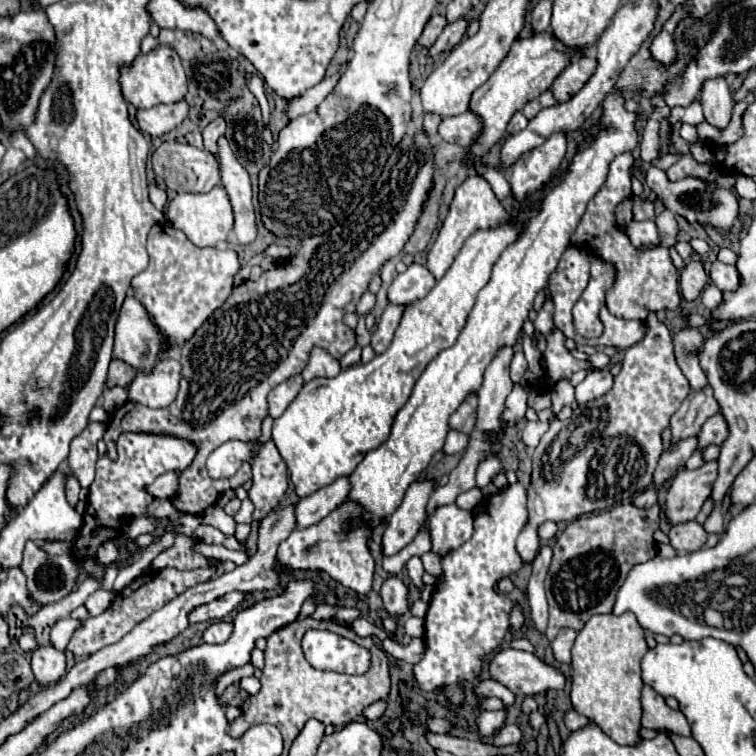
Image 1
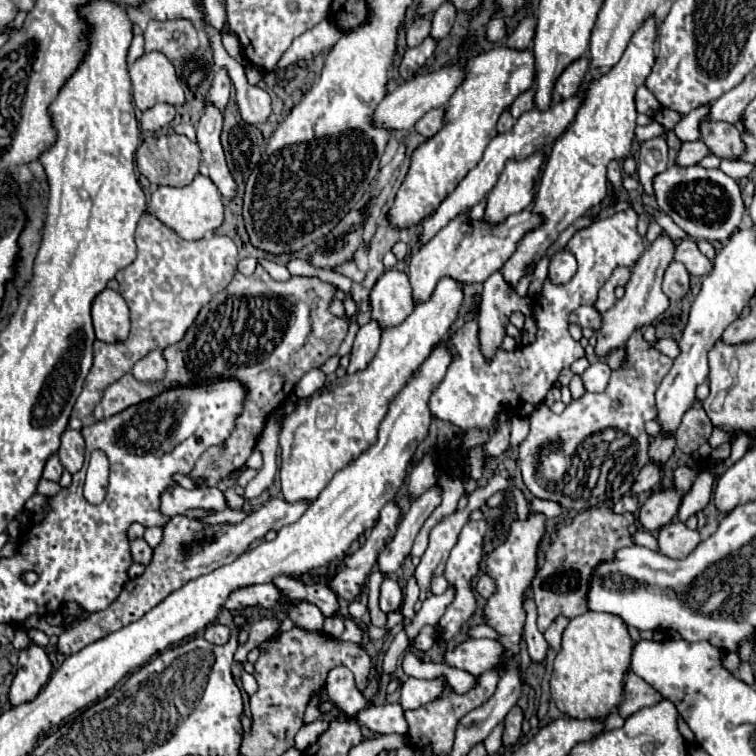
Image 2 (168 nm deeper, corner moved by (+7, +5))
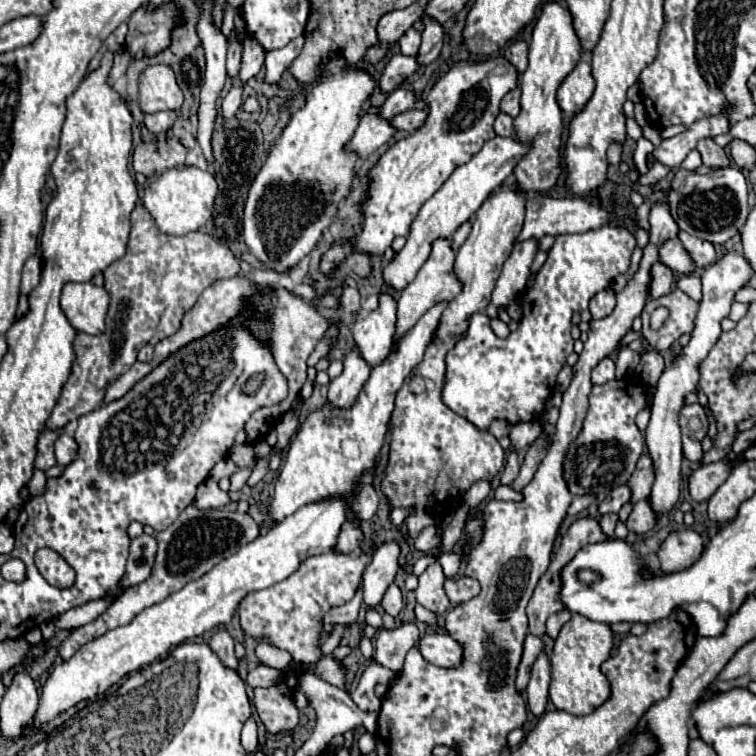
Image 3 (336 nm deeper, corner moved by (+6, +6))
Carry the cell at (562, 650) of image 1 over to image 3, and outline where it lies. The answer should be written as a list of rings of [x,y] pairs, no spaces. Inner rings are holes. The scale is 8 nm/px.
[[[562,610],[562,612],[552,614],[552,616],[548,618],[548,622],[546,622],[546,626],[548,626],[548,636],[556,640],[556,638],[558,638],[560,628],[562,628],[568,620],[570,620],[570,612],[568,612],[568,610]]]

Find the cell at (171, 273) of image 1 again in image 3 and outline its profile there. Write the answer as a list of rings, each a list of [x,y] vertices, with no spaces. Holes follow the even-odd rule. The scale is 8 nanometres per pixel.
[[[142,202],[136,204],[130,222],[132,232],[126,256],[104,270],[104,286],[112,298],[106,330],[100,336],[90,336],[86,332],[76,334],[74,350],[78,358],[72,366],[72,376],[62,388],[60,400],[48,420],[48,428],[52,430],[66,426],[102,404],[106,394],[104,390],[136,362],[138,350],[150,342],[164,310],[172,298],[176,300],[178,292],[180,308],[186,312],[194,308],[206,286],[212,286],[224,278],[234,278],[240,272],[240,264],[228,246],[222,246],[204,232],[190,232],[186,236],[170,236],[160,232]]]

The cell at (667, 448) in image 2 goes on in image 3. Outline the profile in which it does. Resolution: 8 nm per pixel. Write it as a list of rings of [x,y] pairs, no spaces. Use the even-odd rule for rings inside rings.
[[[642,454],[634,474],[628,480],[628,486],[632,488],[632,502],[646,500],[650,496],[652,484],[654,484],[654,462],[650,462],[648,454]]]

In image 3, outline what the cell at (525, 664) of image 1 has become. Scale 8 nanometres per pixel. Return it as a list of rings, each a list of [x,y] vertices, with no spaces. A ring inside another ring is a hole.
[[[426,634],[424,638],[420,638],[418,648],[422,656],[434,666],[458,668],[464,660],[462,644],[446,634]]]

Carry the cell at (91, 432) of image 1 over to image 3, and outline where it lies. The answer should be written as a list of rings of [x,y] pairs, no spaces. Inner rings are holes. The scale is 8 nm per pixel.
[[[60,434],[56,444],[54,444],[54,448],[56,448],[56,462],[58,462],[58,466],[68,466],[78,456],[78,444],[68,434]]]

